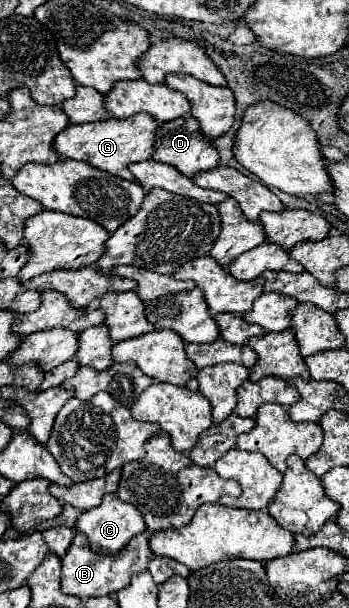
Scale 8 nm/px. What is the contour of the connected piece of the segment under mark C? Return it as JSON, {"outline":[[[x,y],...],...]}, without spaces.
{"outline":[[[115,493],[105,495],[105,499],[103,499],[103,503],[99,507],[81,513],[79,519],[77,519],[77,531],[87,535],[91,551],[99,553],[99,555],[115,555],[115,553],[119,553],[135,535],[143,533],[145,529],[147,529],[147,525],[143,521],[143,515],[139,513],[139,509],[125,503],[125,501],[121,501]]]}

